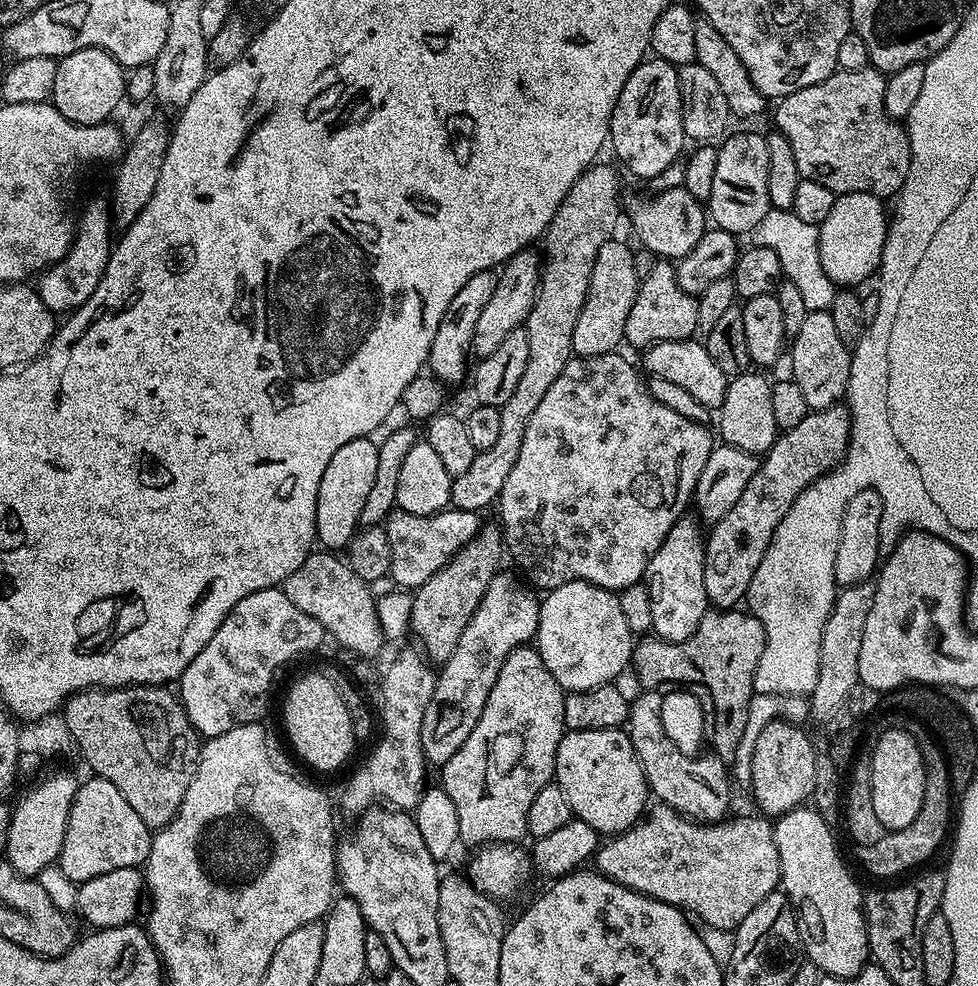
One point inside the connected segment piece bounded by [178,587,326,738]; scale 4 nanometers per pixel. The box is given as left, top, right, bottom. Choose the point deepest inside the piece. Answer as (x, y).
(227, 685)

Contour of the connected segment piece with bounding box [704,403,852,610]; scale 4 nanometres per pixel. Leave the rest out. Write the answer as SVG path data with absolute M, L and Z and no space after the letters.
M843 403L828 408L809 411L798 426L783 429L777 435L774 446L760 460L758 470L742 498L724 517L711 525L704 545L704 573L708 603L716 610L732 610L748 595L748 587L754 578L754 570L762 562L778 522L786 516L786 510L819 476L824 476L844 461L848 449L852 418Z

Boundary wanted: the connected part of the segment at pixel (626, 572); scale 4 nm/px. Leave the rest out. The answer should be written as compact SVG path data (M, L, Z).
M614 351L597 356L576 356L569 360L562 374L558 374L558 378L550 385L550 390L546 390L542 402L538 402L538 407L534 409L534 414L526 425L526 435L522 437L522 450L518 450L518 462L514 462L514 470L510 470L510 478L506 478L506 486L502 486L500 491L498 523L504 533L507 555L510 560L512 556L513 562L521 568L519 571L537 589L551 590L575 580L585 580L594 586L613 590L641 583L646 566L650 566L650 558L654 558L658 546L662 546L674 522L685 515L687 508L684 507L687 504L689 507L696 491L696 483L702 474L702 466L706 466L706 458L710 458L712 453L714 441L707 432L709 429L696 420L682 418L682 414L662 406L662 402L649 394L647 387L636 381L635 370L628 365L627 358L620 355L619 351Z

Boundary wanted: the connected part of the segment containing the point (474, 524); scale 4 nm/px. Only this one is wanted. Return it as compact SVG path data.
M447 507L443 512L434 514L410 514L393 510L384 521L382 527L390 542L390 570L395 587L400 590L415 590L421 588L426 578L434 578L438 570L450 562L452 555L470 538L480 533L481 517L475 512L463 512L454 507Z

